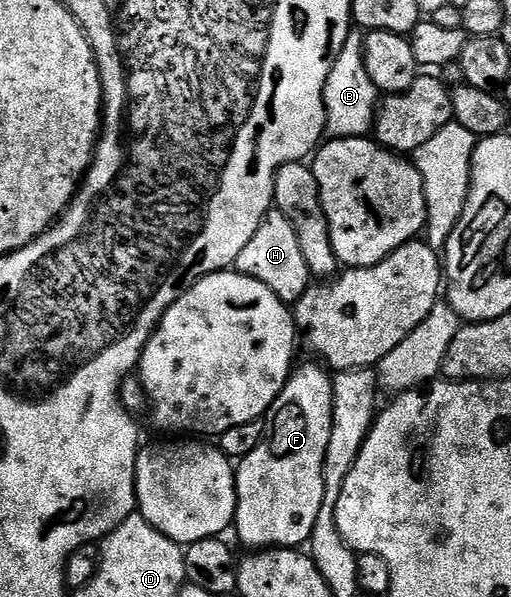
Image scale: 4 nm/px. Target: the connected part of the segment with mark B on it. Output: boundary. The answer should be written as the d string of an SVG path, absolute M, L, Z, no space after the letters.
M350 29L343 48L337 53L331 72L327 76L327 84L323 88L325 101L325 133L330 139L363 138L374 129L379 105L379 91L371 84L371 76L367 76L367 68L363 68L363 34L360 29Z

